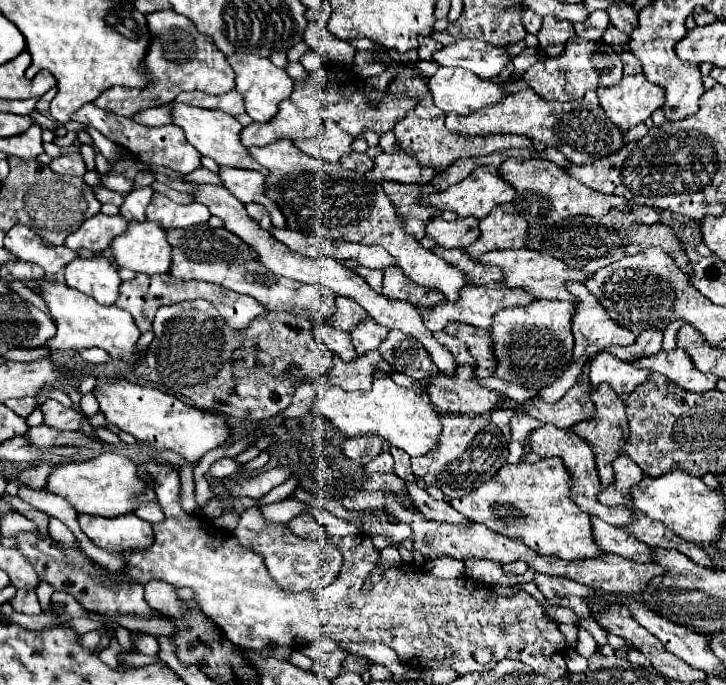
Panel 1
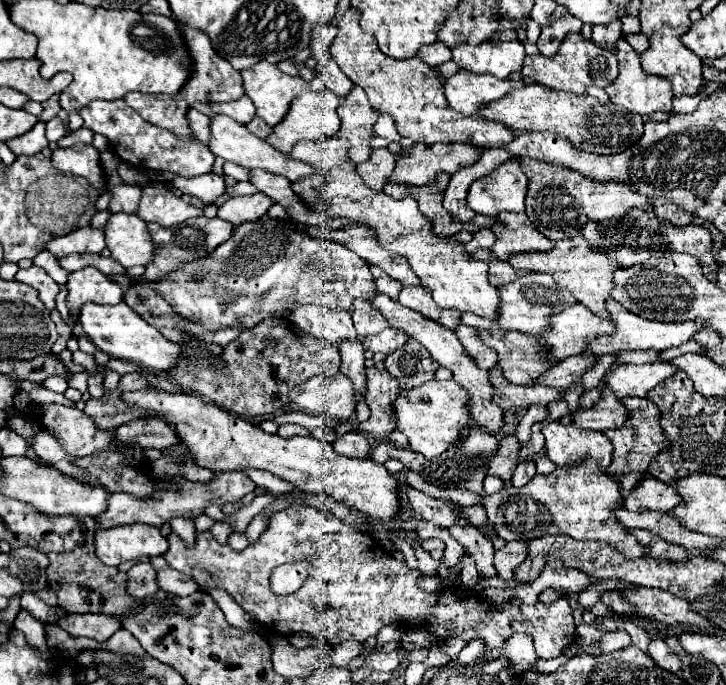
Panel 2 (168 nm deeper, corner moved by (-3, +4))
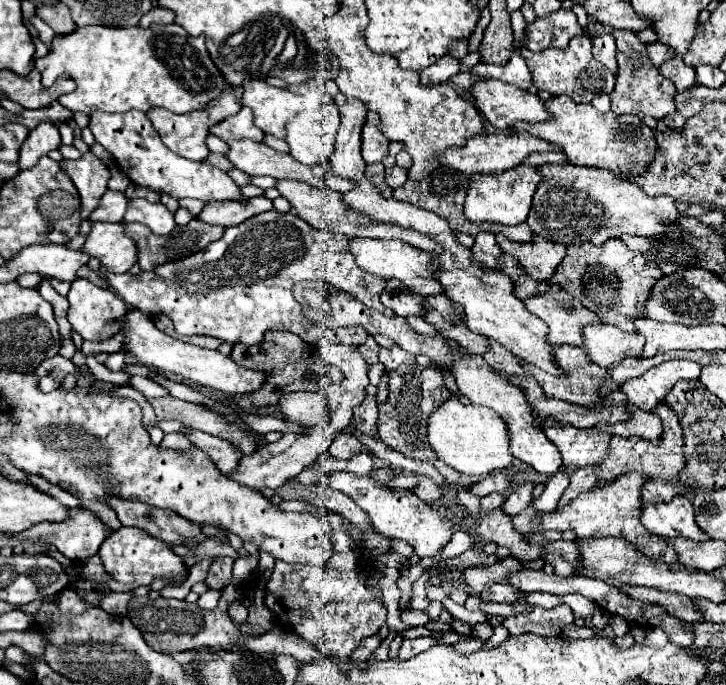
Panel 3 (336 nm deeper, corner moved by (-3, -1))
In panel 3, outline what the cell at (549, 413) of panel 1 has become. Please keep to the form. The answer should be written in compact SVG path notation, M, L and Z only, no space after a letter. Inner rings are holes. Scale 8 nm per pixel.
M626 406L626 412L630 414L630 420L612 428L612 434L640 436L640 438L646 438L652 442L656 442L660 438L662 422L656 420L656 416L652 416L652 412L644 412L640 408L632 408L632 406Z

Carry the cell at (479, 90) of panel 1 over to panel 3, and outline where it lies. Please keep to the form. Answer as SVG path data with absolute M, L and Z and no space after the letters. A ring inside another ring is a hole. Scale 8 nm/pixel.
M482 78L474 82L468 92L474 106L498 130L506 130L518 120L534 124L548 118L548 112L536 94L494 78Z

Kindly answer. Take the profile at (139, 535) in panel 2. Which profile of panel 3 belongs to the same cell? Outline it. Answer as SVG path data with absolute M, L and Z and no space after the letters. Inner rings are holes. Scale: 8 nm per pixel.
M126 526L118 528L102 542L98 554L104 562L106 572L116 582L122 582L122 584L138 582L140 586L148 586L154 580L154 576L164 576L170 582L182 582L182 576L186 574L186 566L182 558L176 556L166 542L150 536L140 528L126 528Z

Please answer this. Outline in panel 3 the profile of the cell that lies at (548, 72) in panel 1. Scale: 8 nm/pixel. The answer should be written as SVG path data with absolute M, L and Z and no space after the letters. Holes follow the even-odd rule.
M586 34L574 36L566 48L548 48L544 52L530 52L530 50L520 50L524 56L530 72L532 72L532 84L538 90L548 90L552 96L558 94L568 94L576 102L590 102L598 94L610 94L616 82L616 74L604 68L598 60L594 60L592 52L592 42Z

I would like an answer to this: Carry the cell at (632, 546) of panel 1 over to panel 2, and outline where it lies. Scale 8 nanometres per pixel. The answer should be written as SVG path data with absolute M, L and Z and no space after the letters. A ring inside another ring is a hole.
M632 529L632 535L640 541L640 545L650 549L650 555L656 559L670 559L670 561L684 561L690 559L688 551L676 543L668 543L660 539L658 535L652 535L650 531L644 529Z

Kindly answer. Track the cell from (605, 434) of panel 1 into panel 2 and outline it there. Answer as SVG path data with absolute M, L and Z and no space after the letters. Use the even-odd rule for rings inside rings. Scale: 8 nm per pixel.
M628 397L622 401L630 409L630 417L624 427L610 429L610 431L606 431L606 435L614 443L614 459L612 459L608 473L618 477L620 487L626 495L628 491L632 491L632 487L636 487L636 483L640 483L640 479L644 479L644 475L648 475L648 467L650 467L652 459L660 451L670 451L670 441L664 435L664 429L660 427L660 409L656 409L656 405L650 399Z

